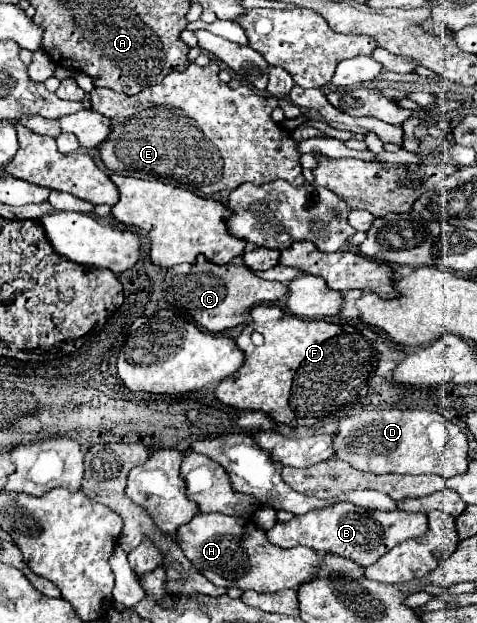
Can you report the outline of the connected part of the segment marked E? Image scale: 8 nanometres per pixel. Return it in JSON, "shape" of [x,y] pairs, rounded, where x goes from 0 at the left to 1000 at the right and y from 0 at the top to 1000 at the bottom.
{"shape":[[[400,101],[384,117],[354,117],[338,133],[308,140],[287,152],[254,152],[237,143],[199,140],[191,146],[195,178],[237,194],[229,223],[208,236],[220,268],[233,274],[270,274],[270,281],[300,287],[346,291],[426,316],[472,303],[484,307],[518,291],[551,297],[572,287],[597,287],[610,297],[635,297],[639,284],[631,278],[635,268],[627,262],[631,246],[623,230],[568,191],[568,178],[585,169],[581,159],[539,149],[526,140],[484,143],[476,133],[459,130],[455,117],[455,101],[430,108]]]}

